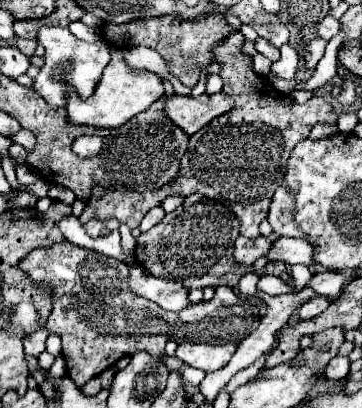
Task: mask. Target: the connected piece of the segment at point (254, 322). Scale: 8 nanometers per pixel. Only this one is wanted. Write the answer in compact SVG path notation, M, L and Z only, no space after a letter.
M64 241L62 245L52 245L50 249L36 249L34 253L30 253L30 257L26 257L26 261L22 261L22 269L26 269L26 273L30 273L34 277L34 281L50 283L54 287L54 307L46 321L46 329L50 333L58 333L62 337L62 355L66 359L68 377L78 387L82 387L86 381L90 381L92 377L106 371L118 359L136 353L138 349L146 349L148 353L162 353L162 345L164 345L162 335L166 337L166 341L172 337L176 343L190 341L190 343L222 345L228 341L242 341L258 327L258 321L260 321L258 309L254 305L250 305L248 301L238 299L238 295L230 287L218 287L212 301L196 303L182 313L162 311L156 303L136 295L130 289L128 265L124 265L112 257L106 257L102 253L76 247L68 241Z

